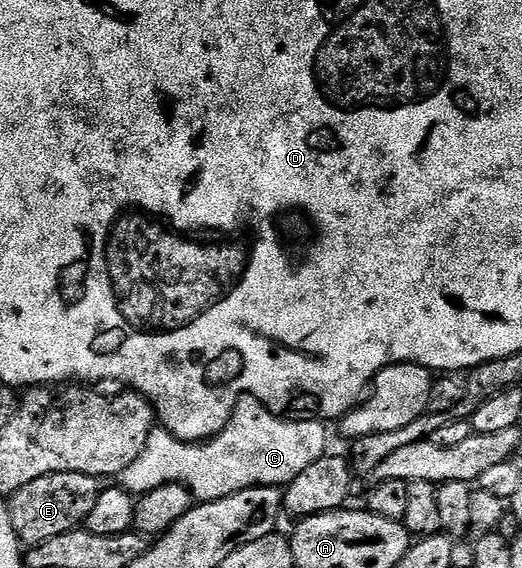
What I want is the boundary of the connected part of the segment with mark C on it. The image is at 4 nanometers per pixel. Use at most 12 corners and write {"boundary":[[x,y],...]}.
{"boundary":[[237,399],[211,440],[153,427],[119,473],[200,502],[287,486],[329,451],[316,418]]}

